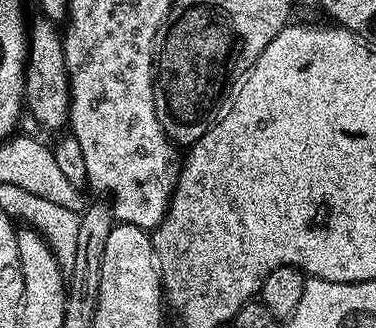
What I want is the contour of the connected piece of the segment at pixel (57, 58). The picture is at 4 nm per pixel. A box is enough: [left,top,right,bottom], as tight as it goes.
[25,18,70,129]

